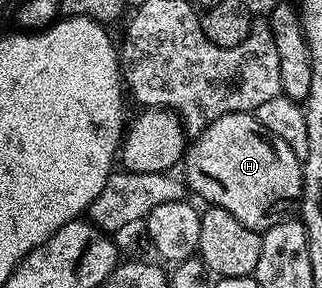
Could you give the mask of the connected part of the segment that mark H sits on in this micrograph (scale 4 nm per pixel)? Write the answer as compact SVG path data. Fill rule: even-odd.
M252 113L228 114L210 122L204 132L188 143L183 159L184 166L183 181L192 193L194 190L202 198L202 203L231 212L231 216L235 216L239 224L247 224L247 228L258 232L284 222L298 209L301 189L305 183L302 159L297 158L291 148L287 148L285 141L274 142L269 131L258 124Z

